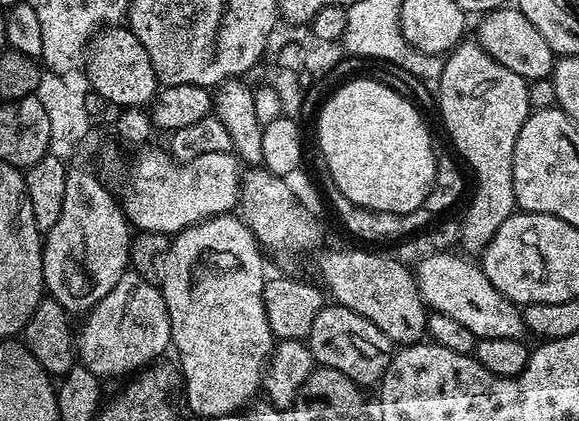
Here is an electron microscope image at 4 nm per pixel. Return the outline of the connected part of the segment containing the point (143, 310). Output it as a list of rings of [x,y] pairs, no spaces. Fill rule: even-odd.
[[[127,270],[116,286],[98,304],[85,313],[82,329],[76,332],[76,356],[80,364],[99,378],[137,373],[154,360],[165,348],[171,347],[170,319],[164,306],[162,289]]]

